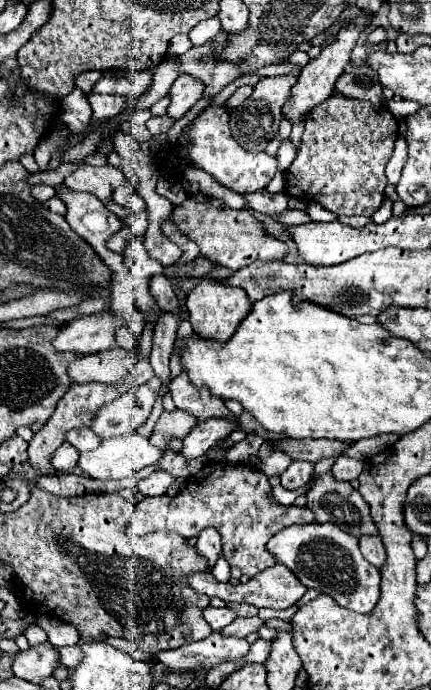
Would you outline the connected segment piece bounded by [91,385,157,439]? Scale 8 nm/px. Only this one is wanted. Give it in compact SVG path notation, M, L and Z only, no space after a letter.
M147 385L135 387L111 403L101 407L91 423L91 429L99 437L115 437L115 435L129 435L137 431L149 417L157 393L153 393Z

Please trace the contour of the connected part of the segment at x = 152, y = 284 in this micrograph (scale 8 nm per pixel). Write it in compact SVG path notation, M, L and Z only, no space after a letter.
M153 275L149 279L149 289L161 311L177 311L179 303L175 297L175 291L165 275Z

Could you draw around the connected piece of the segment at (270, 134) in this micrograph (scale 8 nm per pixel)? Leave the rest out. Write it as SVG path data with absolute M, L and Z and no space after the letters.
M283 75L283 77L265 77L253 87L253 95L245 99L243 105L237 109L231 109L229 117L229 127L233 139L245 147L251 153L261 153L265 151L267 143L277 135L279 121L281 121L281 103L285 103L285 97L289 97L289 91L293 83L297 81L295 75Z

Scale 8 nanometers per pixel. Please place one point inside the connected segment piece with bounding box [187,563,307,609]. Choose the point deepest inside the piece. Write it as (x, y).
(277, 588)

